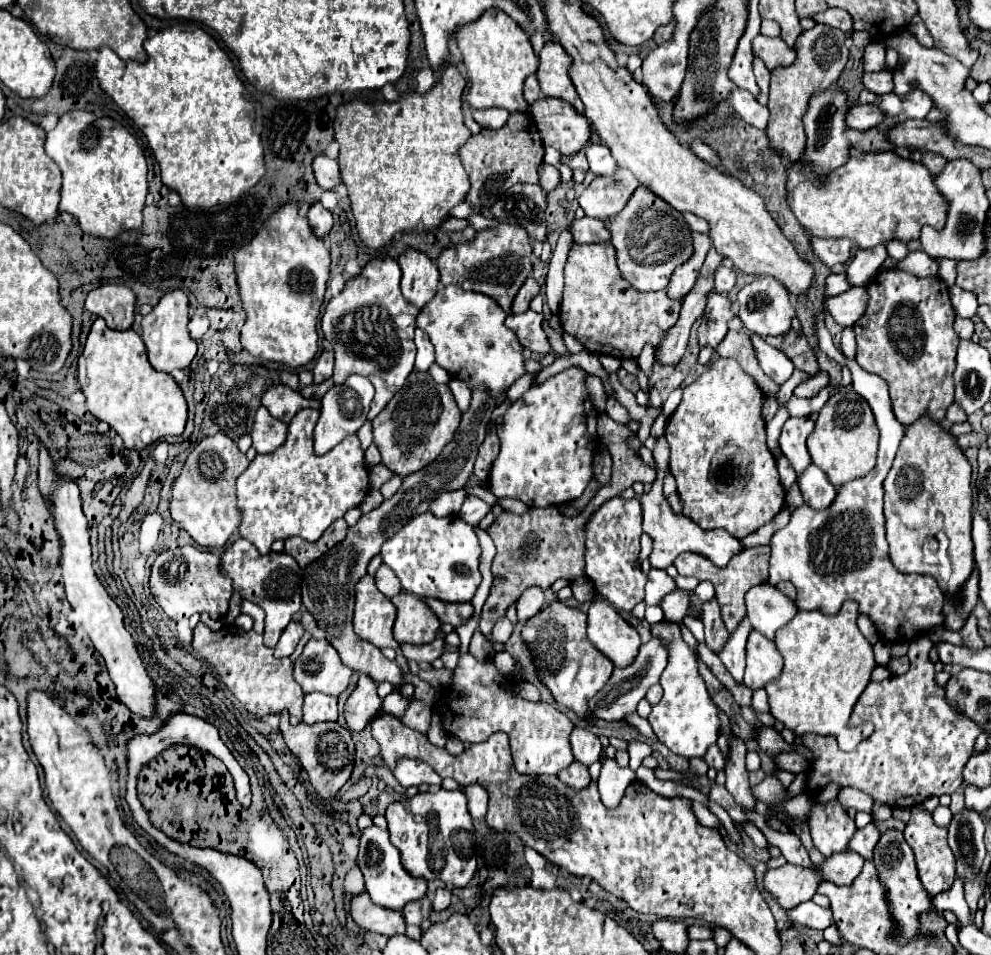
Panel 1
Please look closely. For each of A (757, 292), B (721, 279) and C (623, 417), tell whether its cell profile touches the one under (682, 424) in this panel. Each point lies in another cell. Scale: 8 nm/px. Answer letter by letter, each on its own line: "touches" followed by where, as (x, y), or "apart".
A: apart
B: apart
C: apart

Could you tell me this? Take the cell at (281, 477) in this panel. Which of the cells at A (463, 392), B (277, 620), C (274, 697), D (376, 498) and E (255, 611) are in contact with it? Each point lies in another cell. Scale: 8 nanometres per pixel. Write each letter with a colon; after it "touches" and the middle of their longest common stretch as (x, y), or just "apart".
A: apart
B: touches (255, 546)
C: apart
D: touches (364, 497)
E: apart

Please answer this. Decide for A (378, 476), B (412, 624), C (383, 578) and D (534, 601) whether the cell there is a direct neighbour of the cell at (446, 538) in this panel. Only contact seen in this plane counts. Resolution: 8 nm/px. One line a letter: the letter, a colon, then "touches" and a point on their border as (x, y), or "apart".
A: apart
B: touches (413, 594)
C: touches (395, 573)
D: apart

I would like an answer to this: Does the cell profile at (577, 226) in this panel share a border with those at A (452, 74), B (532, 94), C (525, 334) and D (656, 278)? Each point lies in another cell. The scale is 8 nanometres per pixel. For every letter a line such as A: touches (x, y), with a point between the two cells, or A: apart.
A: apart
B: apart
C: apart
D: touches (607, 229)

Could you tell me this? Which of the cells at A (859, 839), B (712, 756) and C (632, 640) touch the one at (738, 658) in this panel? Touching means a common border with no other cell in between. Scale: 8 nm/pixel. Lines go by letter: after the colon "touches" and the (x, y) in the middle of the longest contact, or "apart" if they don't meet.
A: apart
B: apart
C: apart

